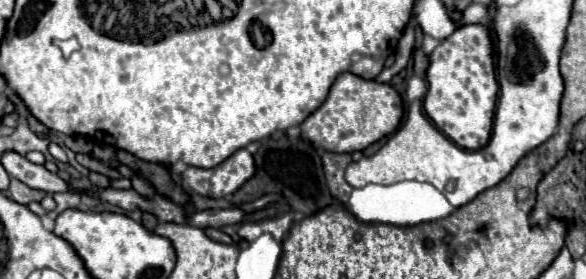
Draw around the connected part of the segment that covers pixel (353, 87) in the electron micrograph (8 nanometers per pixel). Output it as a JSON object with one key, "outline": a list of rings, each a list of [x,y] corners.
{"outline":[[[345,72],[331,86],[327,100],[301,124],[301,136],[313,146],[323,146],[331,152],[365,150],[369,144],[393,134],[403,120],[403,112],[401,94],[391,84],[365,80],[357,74]]]}

